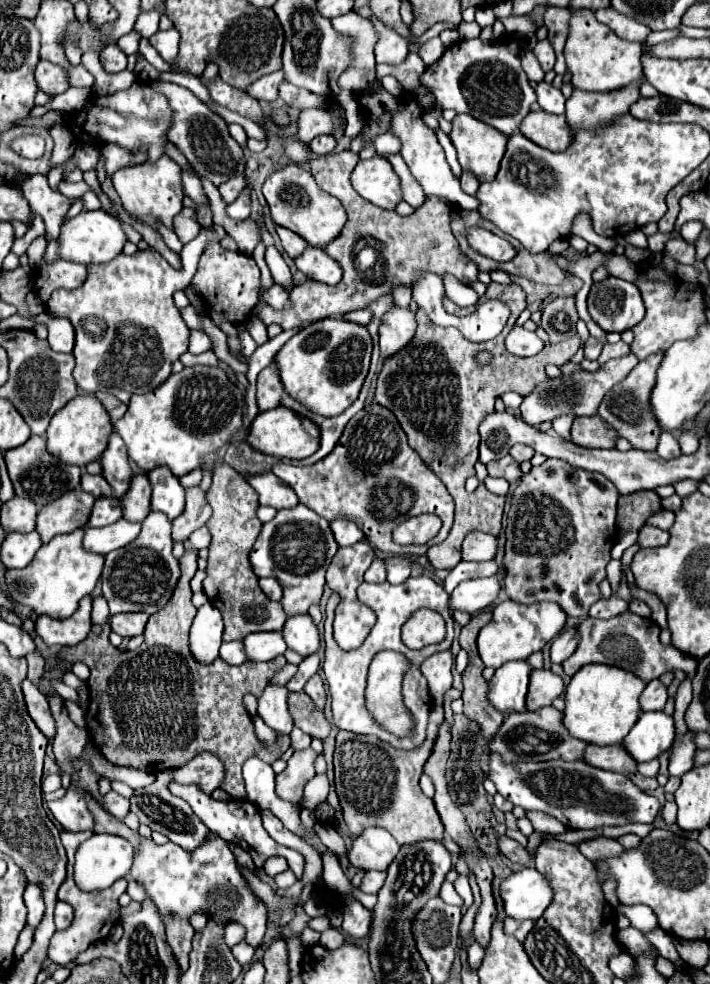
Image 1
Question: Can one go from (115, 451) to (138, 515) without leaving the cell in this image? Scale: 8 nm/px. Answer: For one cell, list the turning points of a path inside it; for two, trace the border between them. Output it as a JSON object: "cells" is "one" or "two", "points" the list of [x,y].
{"cells":"two","points":[[119,500],[127,492],[127,489],[129,489],[132,477]]}

